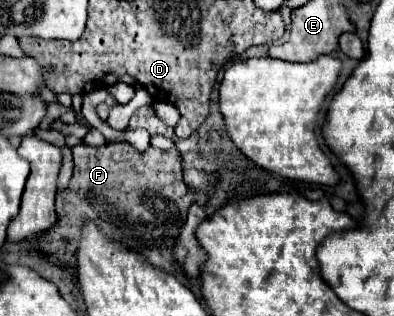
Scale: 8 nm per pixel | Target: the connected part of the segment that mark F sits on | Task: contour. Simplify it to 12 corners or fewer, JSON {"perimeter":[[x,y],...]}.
{"perimeter":[[78,144],[58,222],[26,238],[76,268],[82,224],[174,274],[200,190],[180,150]]}

